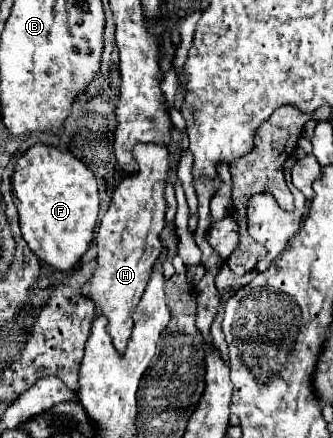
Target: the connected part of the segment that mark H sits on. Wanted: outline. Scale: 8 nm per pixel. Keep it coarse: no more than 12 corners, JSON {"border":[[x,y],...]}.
{"border":[[137,143],[81,295],[123,355],[161,253],[167,145]]}

